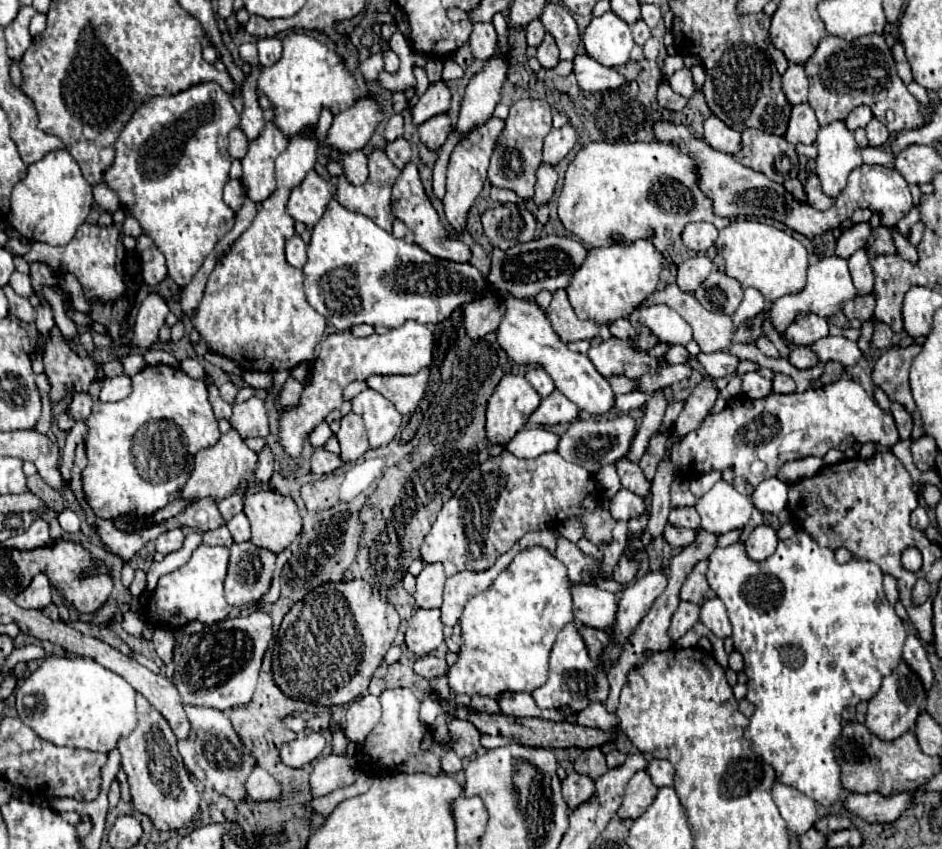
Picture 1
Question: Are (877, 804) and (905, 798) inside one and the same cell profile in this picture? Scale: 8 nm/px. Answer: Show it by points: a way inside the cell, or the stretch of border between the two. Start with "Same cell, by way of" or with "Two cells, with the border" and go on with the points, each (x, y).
Same cell, by way of (891, 805)

